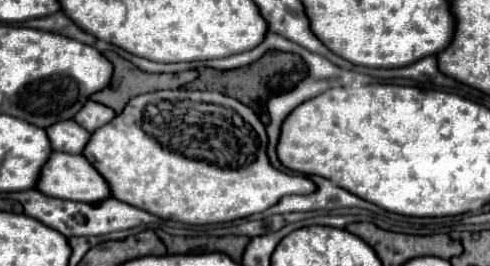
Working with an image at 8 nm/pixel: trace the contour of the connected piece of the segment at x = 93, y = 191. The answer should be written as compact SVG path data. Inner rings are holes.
M58 151L50 153L48 161L44 163L36 189L42 189L42 193L46 193L48 197L62 197L70 201L102 201L102 197L110 197L106 181L82 155L58 153Z

